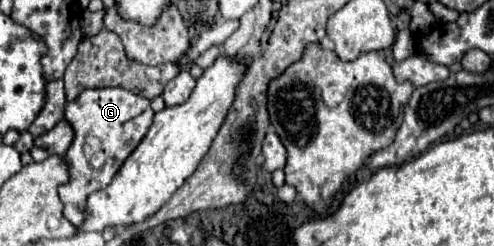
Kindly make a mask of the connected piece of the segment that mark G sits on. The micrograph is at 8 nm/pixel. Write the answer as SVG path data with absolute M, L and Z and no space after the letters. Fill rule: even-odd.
M122 87L84 89L78 95L78 99L66 103L64 119L74 129L74 141L64 155L64 161L70 171L70 181L60 185L58 193L64 203L64 217L70 223L74 223L76 227L84 223L84 219L88 217L86 211L88 195L110 185L110 181L120 171L128 155L136 149L136 143L140 143L140 139L148 133L148 127L152 125L152 117L154 111L150 109L150 101ZM90 135L100 141L100 149L92 155L86 155L84 139Z

